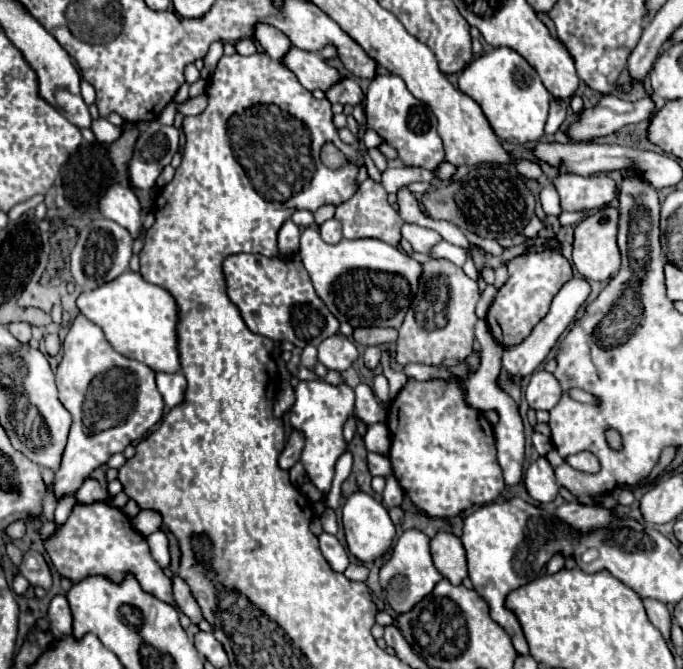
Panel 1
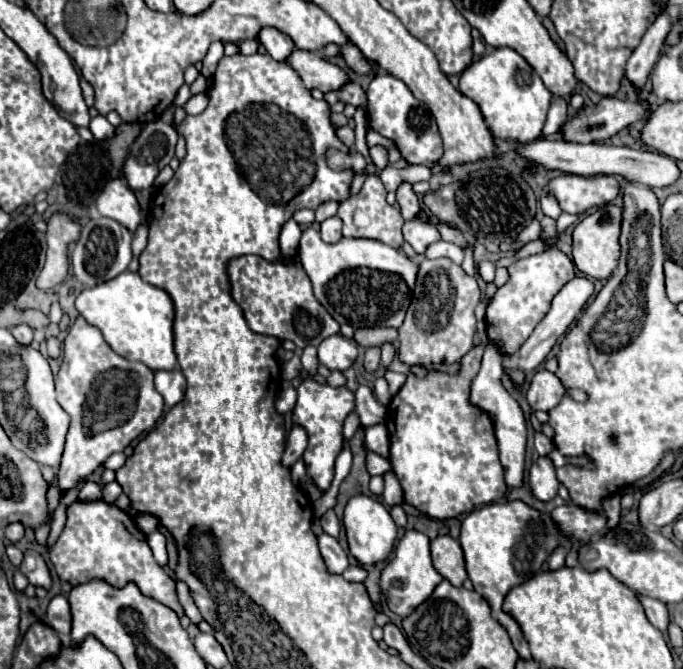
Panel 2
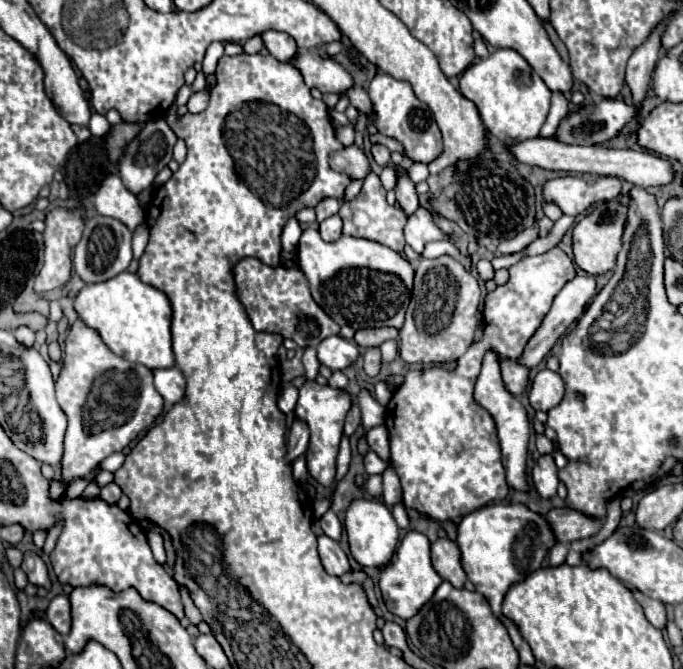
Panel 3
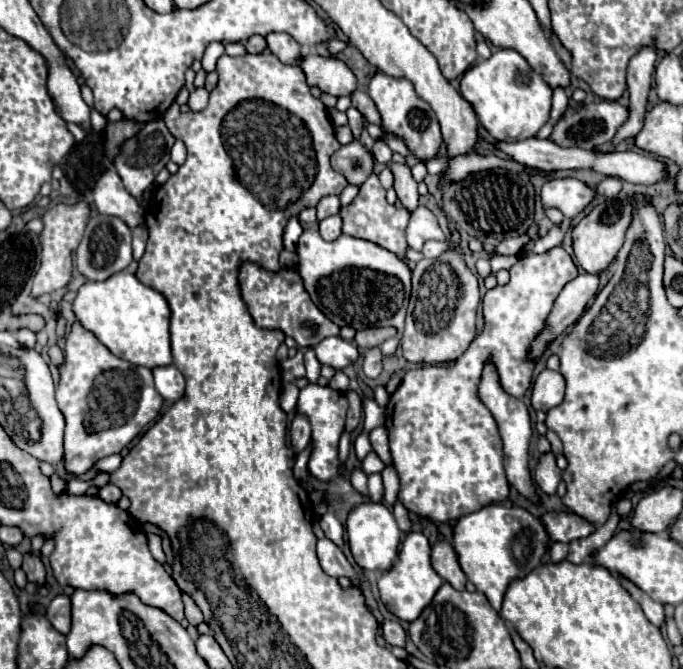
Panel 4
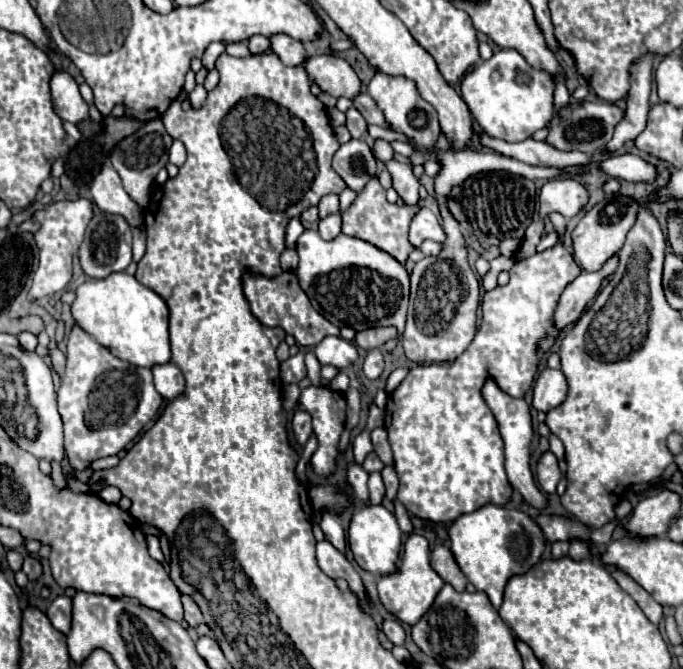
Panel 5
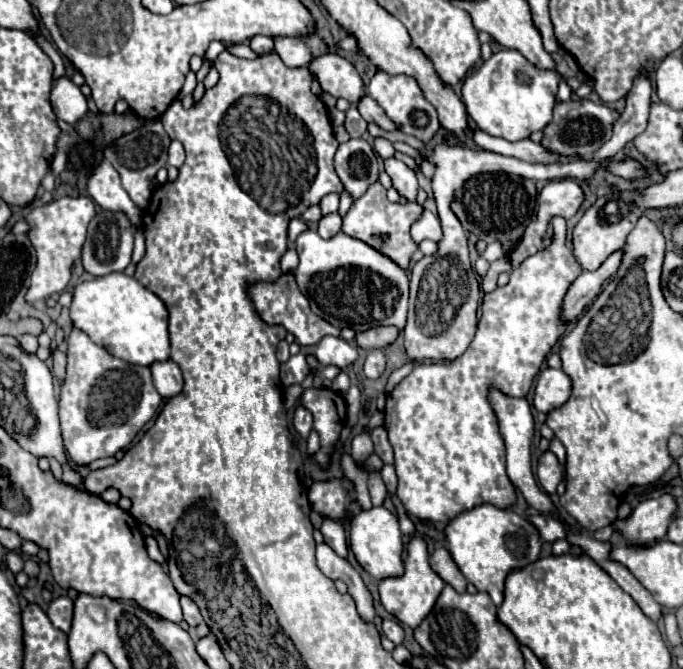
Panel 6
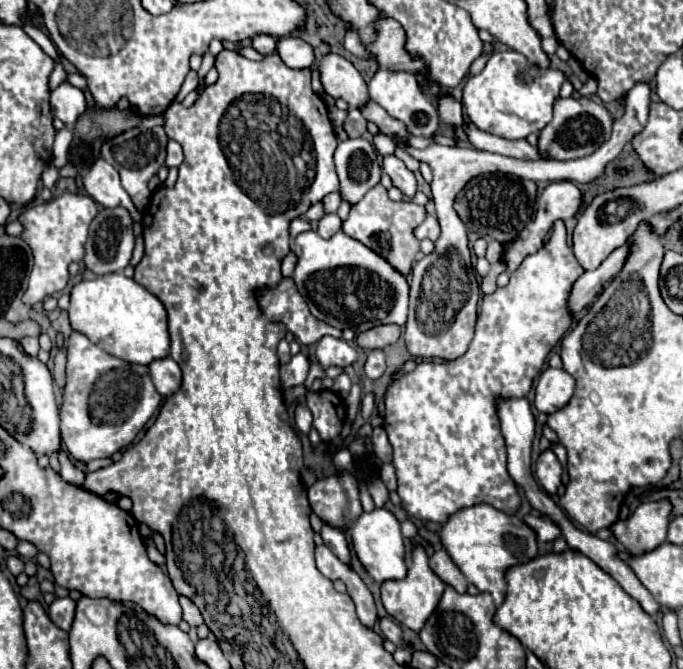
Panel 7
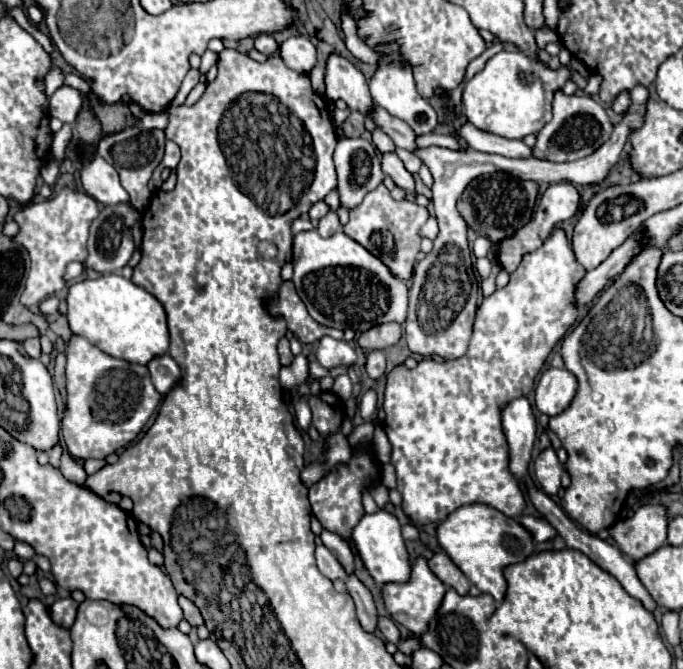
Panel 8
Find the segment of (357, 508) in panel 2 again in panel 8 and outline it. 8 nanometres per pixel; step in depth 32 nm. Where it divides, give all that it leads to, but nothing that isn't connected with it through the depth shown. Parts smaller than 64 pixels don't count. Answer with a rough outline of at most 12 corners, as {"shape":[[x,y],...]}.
{"shape":[[366,514],[354,546],[376,584],[408,582],[400,522]]}

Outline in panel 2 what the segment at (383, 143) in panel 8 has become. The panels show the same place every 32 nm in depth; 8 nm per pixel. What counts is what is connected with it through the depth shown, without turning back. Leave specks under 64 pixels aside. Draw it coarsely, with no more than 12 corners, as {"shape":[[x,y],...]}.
{"shape":[[372,146],[370,156],[382,170],[388,166],[388,150]]}

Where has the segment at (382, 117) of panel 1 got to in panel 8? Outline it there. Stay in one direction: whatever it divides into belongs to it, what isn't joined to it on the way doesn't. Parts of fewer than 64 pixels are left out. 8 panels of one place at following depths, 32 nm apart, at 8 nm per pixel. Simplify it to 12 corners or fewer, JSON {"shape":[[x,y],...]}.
{"shape":[[402,58],[380,64],[370,80],[378,106],[418,136],[438,124],[416,92]]}

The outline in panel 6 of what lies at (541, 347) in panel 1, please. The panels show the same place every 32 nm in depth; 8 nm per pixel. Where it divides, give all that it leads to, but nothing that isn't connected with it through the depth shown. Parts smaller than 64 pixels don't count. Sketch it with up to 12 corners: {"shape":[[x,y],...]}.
{"shape":[[622,252],[594,272],[582,272],[566,292],[562,320],[576,320],[614,276]]}

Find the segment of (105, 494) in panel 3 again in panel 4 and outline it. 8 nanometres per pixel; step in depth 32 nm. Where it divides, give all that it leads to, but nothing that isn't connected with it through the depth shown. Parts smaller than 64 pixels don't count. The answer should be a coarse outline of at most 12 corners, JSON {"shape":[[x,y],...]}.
{"shape":[[114,484],[100,488],[98,496],[104,502],[120,500],[122,492]]}

